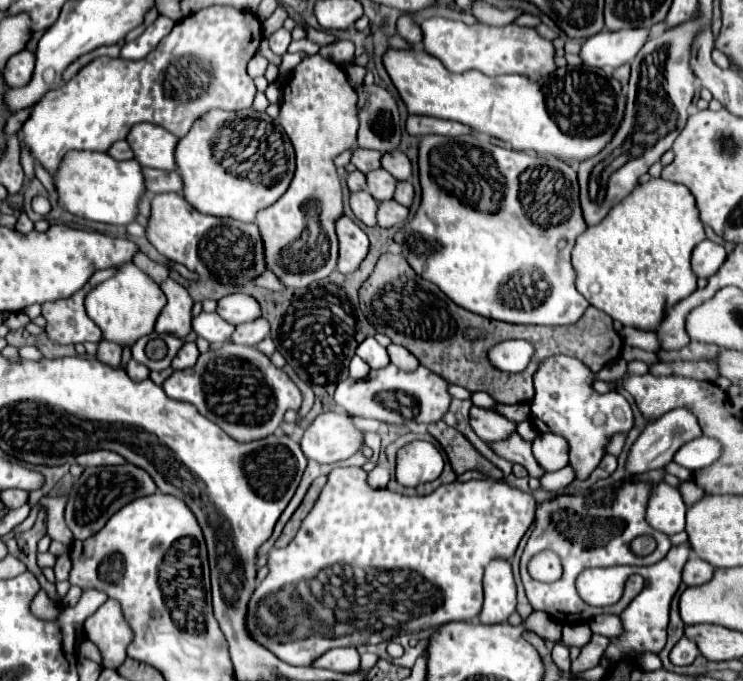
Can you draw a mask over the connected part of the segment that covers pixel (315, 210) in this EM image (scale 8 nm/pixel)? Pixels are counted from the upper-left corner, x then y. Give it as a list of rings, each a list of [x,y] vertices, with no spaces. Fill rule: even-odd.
[[[319,53],[309,55],[293,69],[291,79],[283,85],[277,121],[295,147],[297,171],[285,195],[259,211],[255,223],[261,229],[269,269],[285,287],[307,287],[337,269],[339,243],[335,221],[343,215],[343,191],[335,157],[357,145],[357,93],[337,63]],[[307,215],[319,217],[309,221]]]

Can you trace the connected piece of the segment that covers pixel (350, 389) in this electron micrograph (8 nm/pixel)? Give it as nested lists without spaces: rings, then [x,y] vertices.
[[[389,363],[383,369],[371,369],[365,379],[341,381],[335,391],[335,403],[343,407],[349,415],[371,417],[397,425],[409,421],[429,425],[441,421],[445,417],[445,411],[449,409],[449,403],[453,401],[447,387],[449,383],[445,379],[431,373],[423,365],[419,365],[415,371],[401,371],[393,363]]]

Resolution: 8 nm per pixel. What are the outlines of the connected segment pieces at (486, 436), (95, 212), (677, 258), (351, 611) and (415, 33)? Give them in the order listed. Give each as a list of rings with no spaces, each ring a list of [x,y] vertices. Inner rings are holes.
[[[473,407],[471,409],[471,427],[485,443],[497,443],[509,439],[517,431],[517,423],[499,415],[497,411]]]
[[[71,151],[55,175],[55,185],[59,203],[63,203],[69,213],[109,225],[133,223],[139,215],[139,201],[147,193],[143,167],[135,159],[117,161],[107,153],[89,151]]]
[[[661,177],[639,183],[633,193],[617,203],[599,225],[589,227],[583,235],[577,237],[571,253],[573,267],[577,271],[577,291],[593,307],[605,311],[611,319],[623,323],[625,327],[657,331],[669,307],[677,305],[697,289],[697,275],[693,275],[689,259],[693,247],[703,239],[705,231],[699,219],[697,203],[685,185],[671,183]]]
[[[361,467],[333,469],[295,539],[285,549],[270,550],[269,572],[249,599],[247,633],[259,645],[265,639],[265,649],[281,661],[309,665],[333,647],[381,643],[401,635],[401,631],[415,633],[449,621],[475,619],[483,605],[483,573],[487,563],[495,557],[513,557],[519,541],[533,523],[535,505],[533,493],[511,487],[505,481],[455,481],[441,485],[431,495],[407,497],[371,487]],[[325,567],[329,567],[329,575],[323,577],[321,571]],[[349,567],[375,573],[349,573]],[[271,595],[277,595],[273,603],[269,603]]]
[[[411,15],[399,17],[399,21],[397,21],[397,33],[399,33],[407,43],[411,43],[411,45],[421,43],[421,39],[423,39],[421,27],[411,19]]]

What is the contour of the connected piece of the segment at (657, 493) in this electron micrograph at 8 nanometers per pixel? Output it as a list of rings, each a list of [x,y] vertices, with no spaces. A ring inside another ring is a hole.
[[[657,483],[647,507],[647,521],[651,527],[667,535],[675,535],[685,529],[685,513],[687,505],[679,493],[679,489]]]

